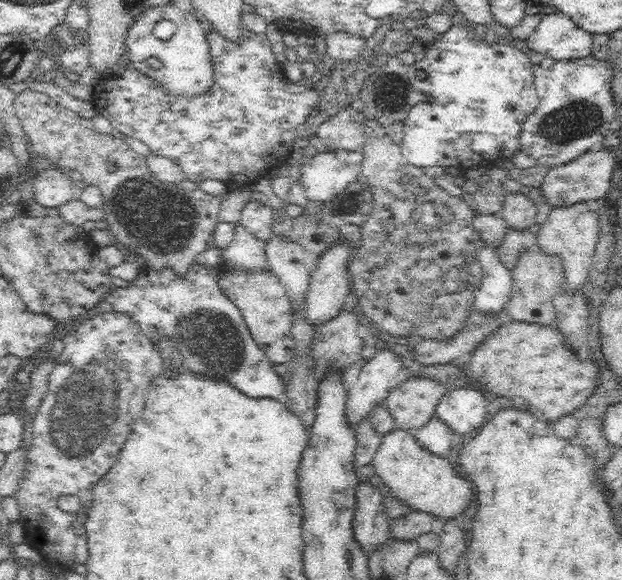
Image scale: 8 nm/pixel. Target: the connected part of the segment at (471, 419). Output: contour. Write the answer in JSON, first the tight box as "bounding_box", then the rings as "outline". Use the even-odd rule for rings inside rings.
{"bounding_box":[435,383,487,436],"outline":[[[477,383],[450,387],[439,399],[435,414],[447,421],[456,433],[467,436],[483,424],[487,398]]]}

